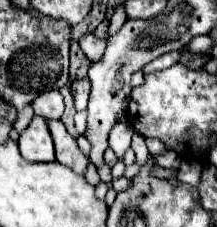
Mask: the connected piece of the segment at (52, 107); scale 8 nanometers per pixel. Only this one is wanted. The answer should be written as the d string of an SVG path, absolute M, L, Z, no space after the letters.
M48 90L32 102L32 108L34 108L34 114L38 114L46 120L60 120L60 116L64 112L62 94L58 90Z

